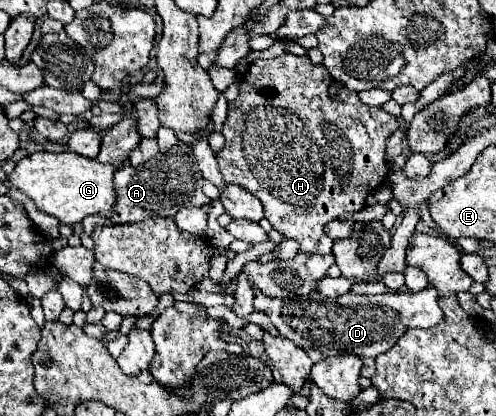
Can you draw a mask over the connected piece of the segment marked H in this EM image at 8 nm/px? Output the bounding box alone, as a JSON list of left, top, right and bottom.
[216,53,398,255]

